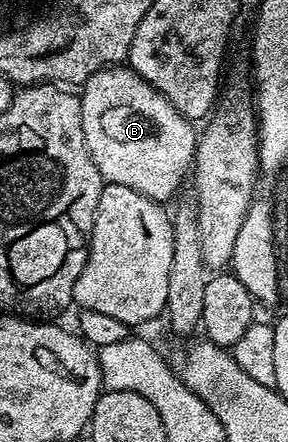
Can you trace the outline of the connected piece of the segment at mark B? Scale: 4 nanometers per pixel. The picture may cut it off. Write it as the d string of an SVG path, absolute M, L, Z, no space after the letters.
M107 66L101 68L96 74L89 76L85 84L81 85L80 95L82 98L82 125L84 126L84 138L86 139L88 150L92 154L92 162L100 170L103 181L107 184L128 186L128 190L136 190L148 198L152 198L159 202L166 202L166 199L181 186L182 179L184 179L185 176L187 179L187 177L191 175L194 162L194 150L196 147L195 125L174 109L172 102L164 93L157 92L140 73L134 71L134 69L129 66Z

